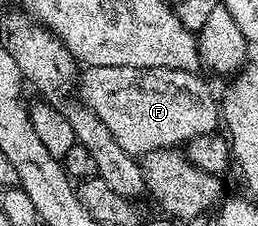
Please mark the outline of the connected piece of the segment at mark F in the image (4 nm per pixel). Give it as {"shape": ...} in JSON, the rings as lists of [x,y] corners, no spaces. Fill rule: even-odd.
{"shape":[[[89,66],[79,75],[78,97],[110,128],[114,140],[118,140],[126,152],[143,156],[155,150],[183,147],[193,138],[217,129],[221,111],[200,76],[178,68]]]}

